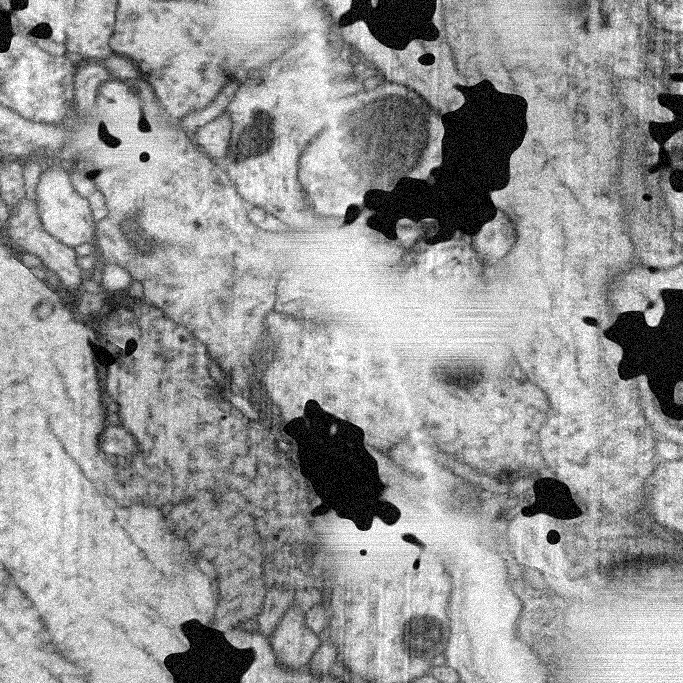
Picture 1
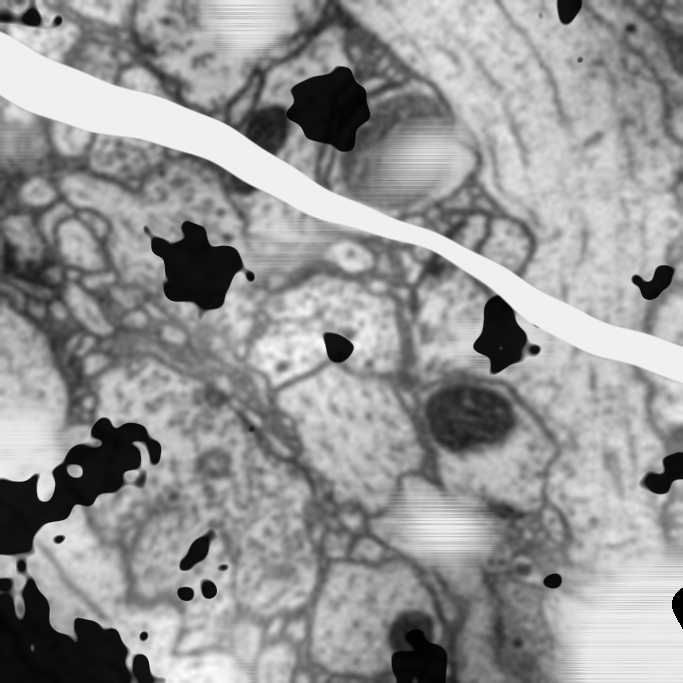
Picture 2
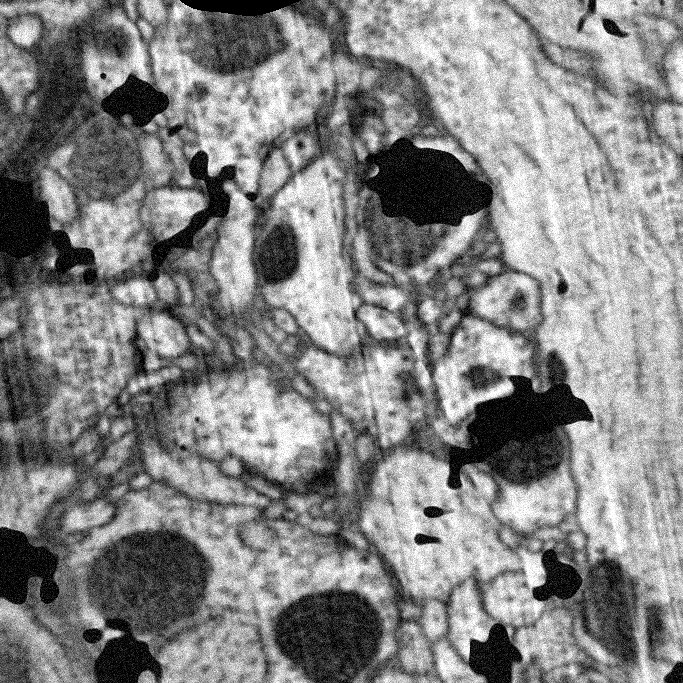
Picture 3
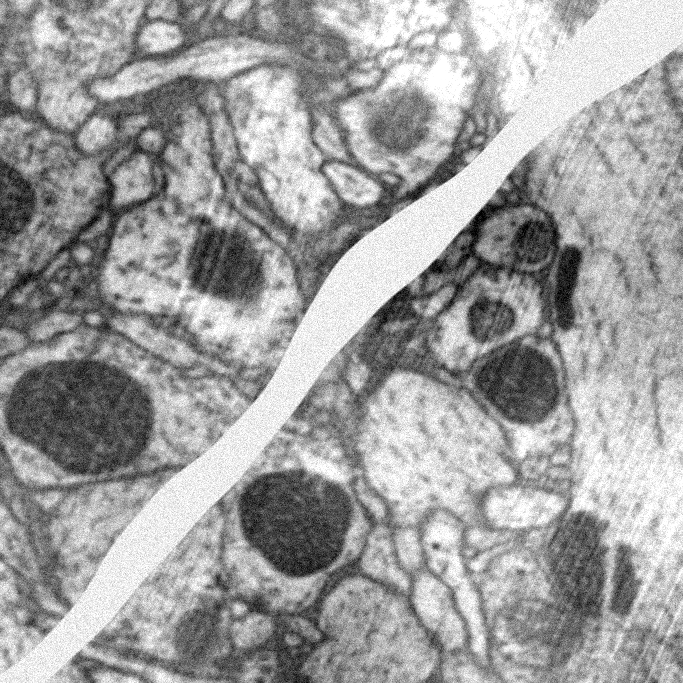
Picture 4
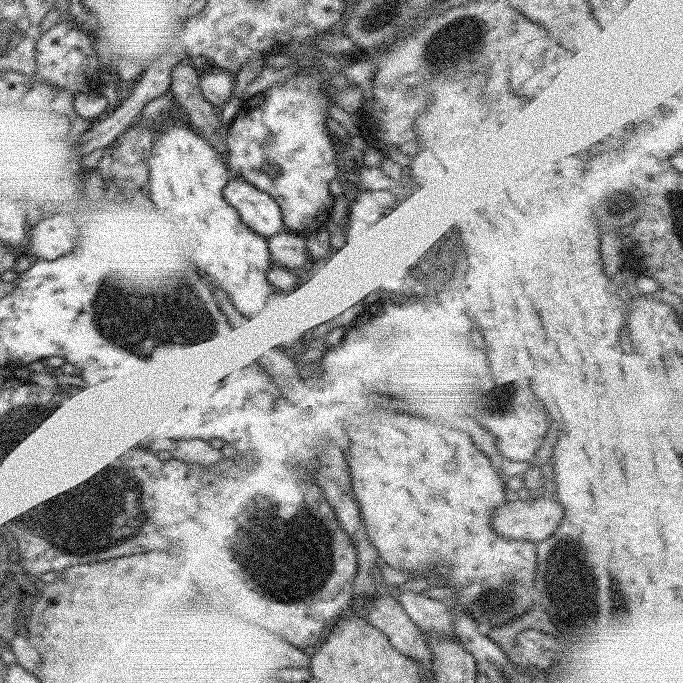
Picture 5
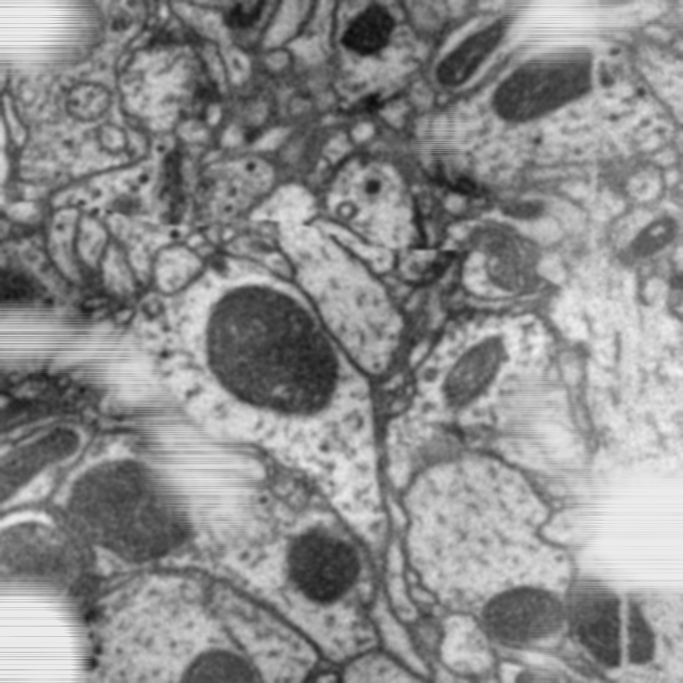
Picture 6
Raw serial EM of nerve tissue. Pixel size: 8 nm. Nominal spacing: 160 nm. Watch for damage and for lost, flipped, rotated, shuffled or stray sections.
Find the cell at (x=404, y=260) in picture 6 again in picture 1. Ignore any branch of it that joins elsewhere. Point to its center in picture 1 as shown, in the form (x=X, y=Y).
(x=375, y=146)

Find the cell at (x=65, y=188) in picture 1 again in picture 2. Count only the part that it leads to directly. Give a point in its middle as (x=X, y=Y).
(x=79, y=248)

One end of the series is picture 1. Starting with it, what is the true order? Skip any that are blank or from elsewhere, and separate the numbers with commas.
1, 2, 3, 4, 5, 6

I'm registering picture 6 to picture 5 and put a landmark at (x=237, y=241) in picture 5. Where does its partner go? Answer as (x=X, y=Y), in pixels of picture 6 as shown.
(x=350, y=278)

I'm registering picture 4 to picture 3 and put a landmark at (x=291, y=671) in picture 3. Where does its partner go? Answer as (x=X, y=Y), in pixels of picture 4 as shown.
(x=251, y=552)

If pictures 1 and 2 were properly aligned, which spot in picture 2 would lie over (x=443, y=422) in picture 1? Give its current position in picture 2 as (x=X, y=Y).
(x=450, y=464)

